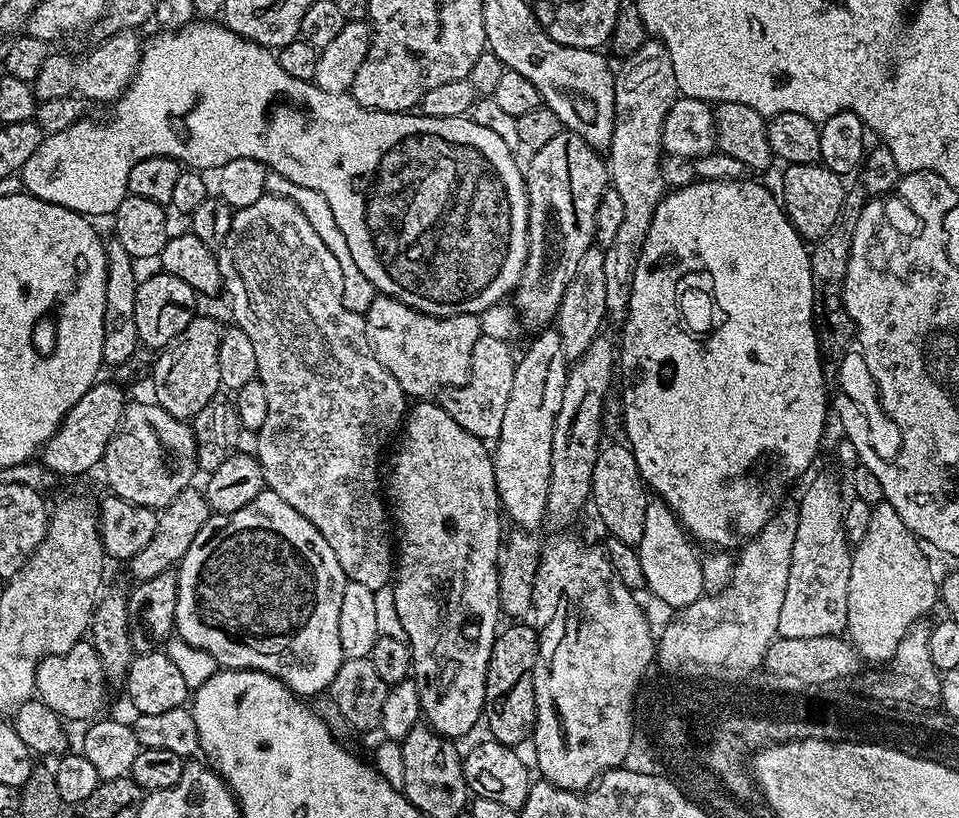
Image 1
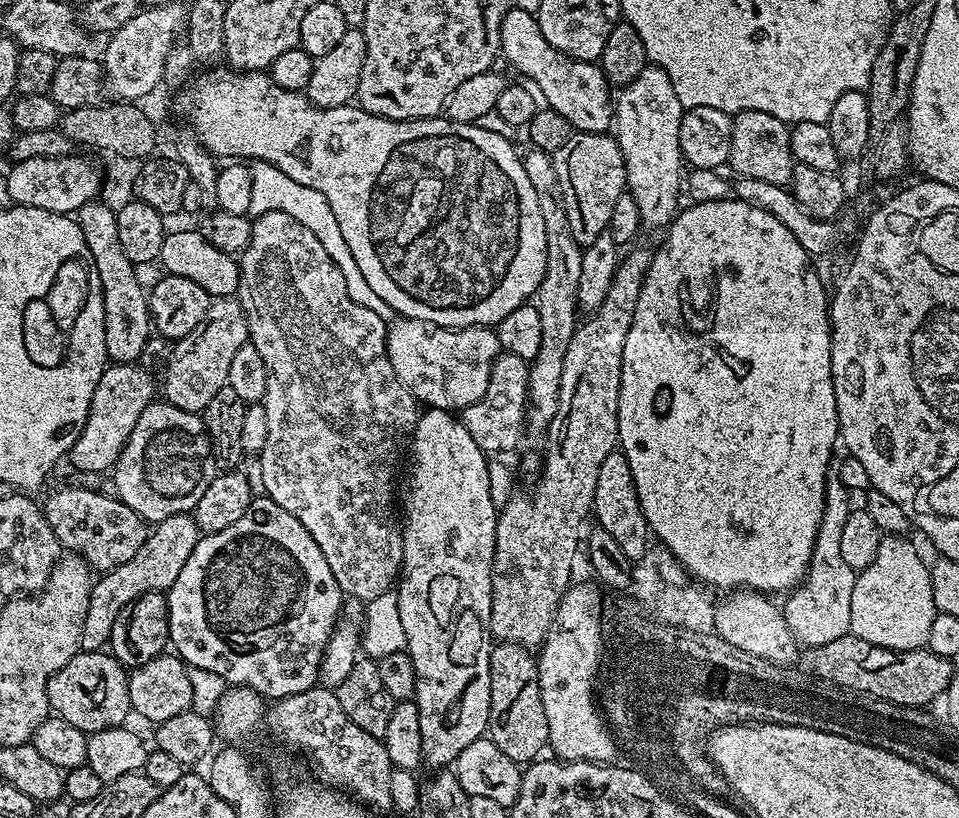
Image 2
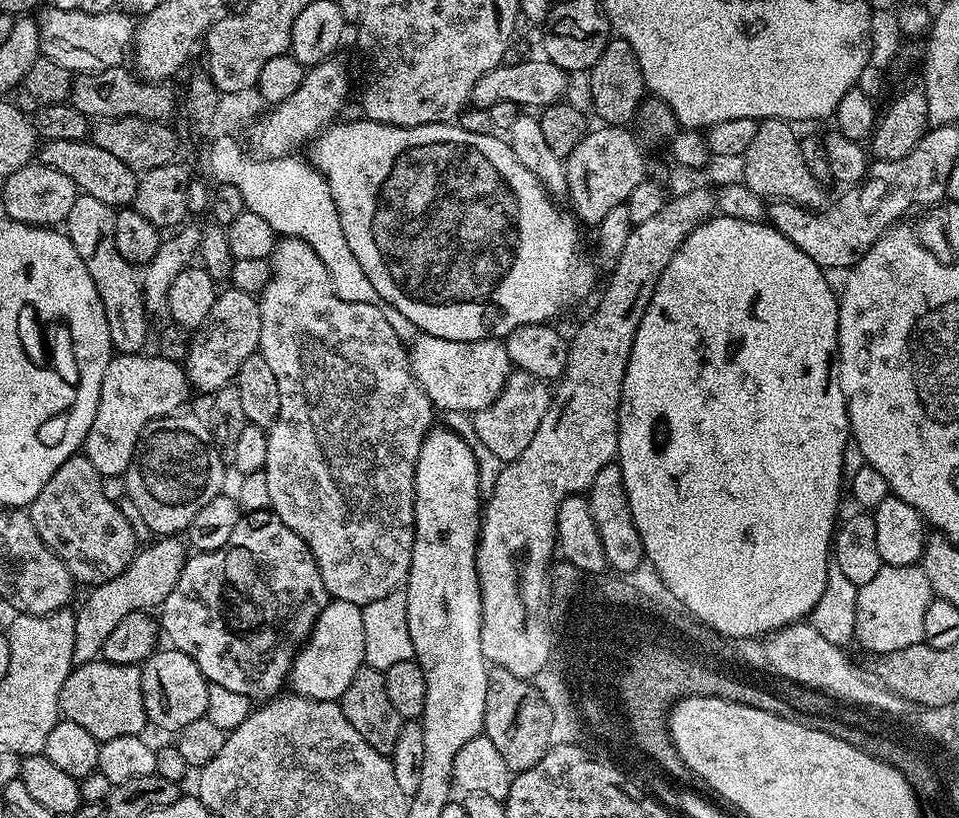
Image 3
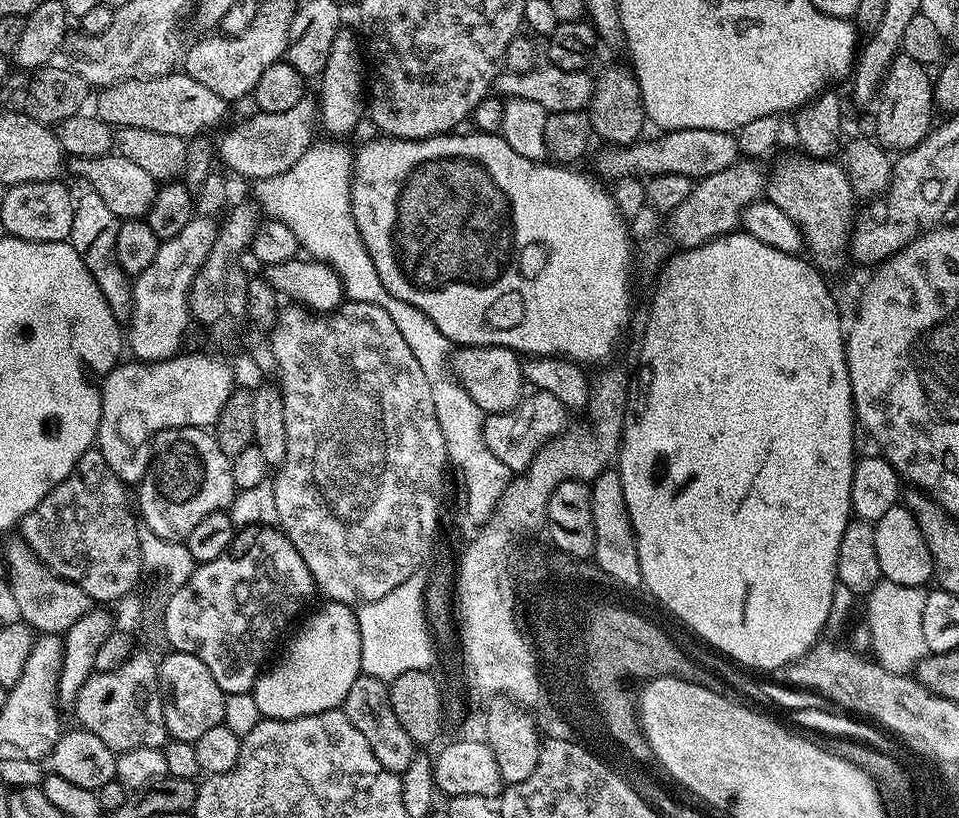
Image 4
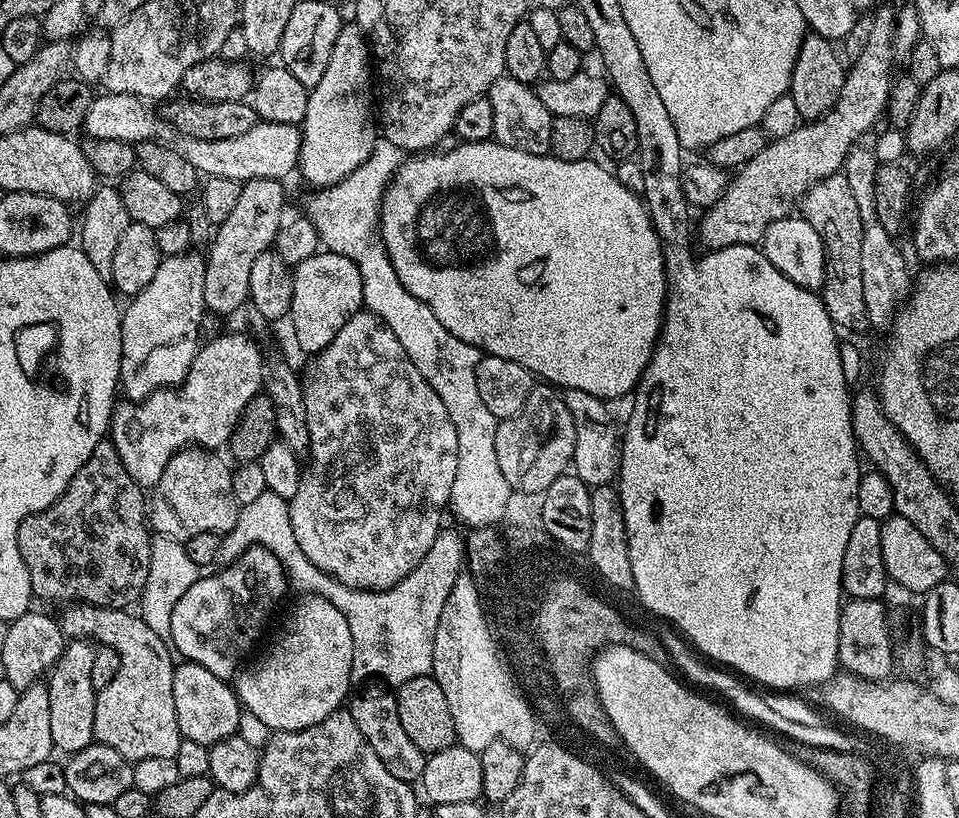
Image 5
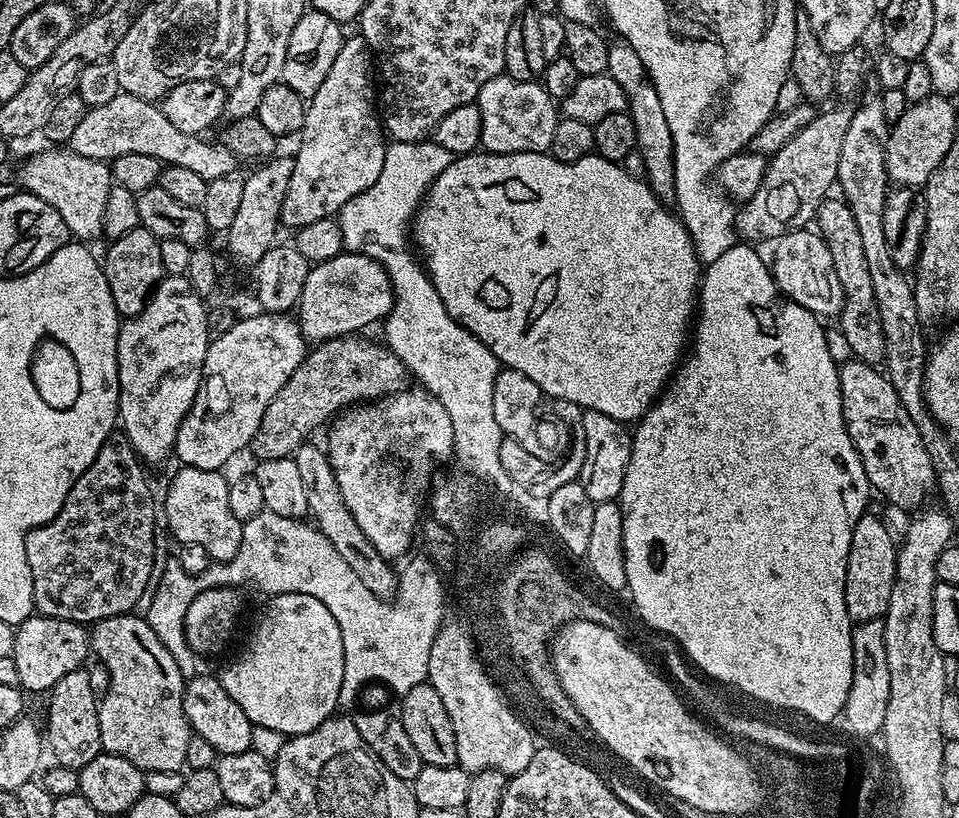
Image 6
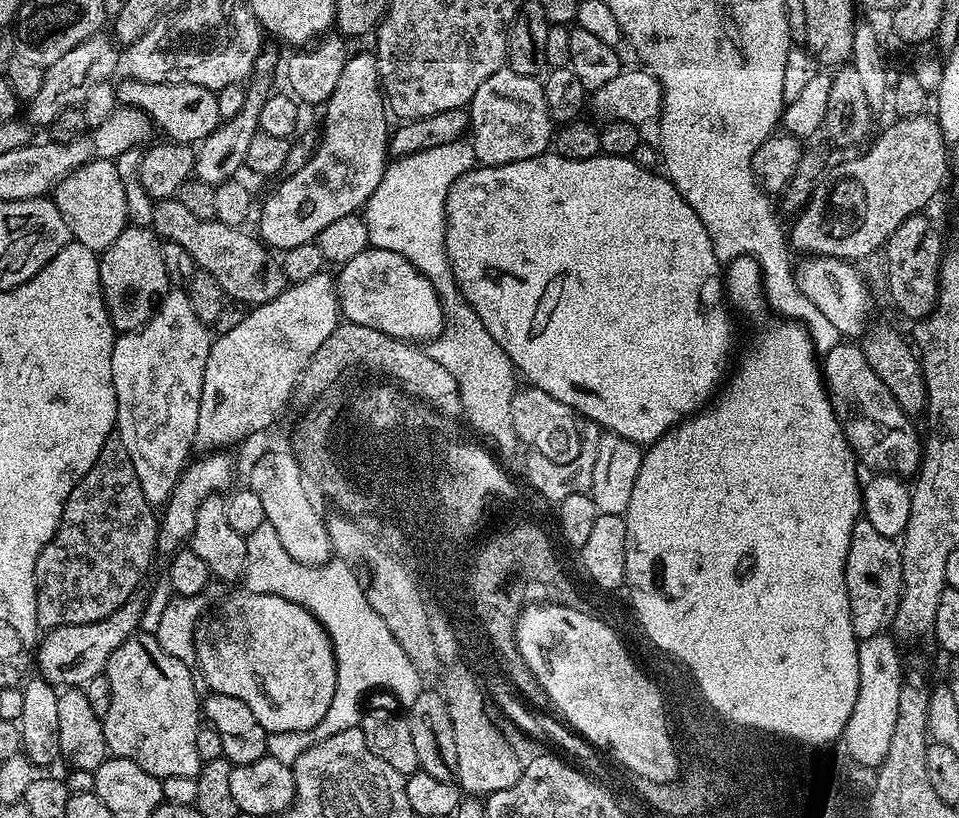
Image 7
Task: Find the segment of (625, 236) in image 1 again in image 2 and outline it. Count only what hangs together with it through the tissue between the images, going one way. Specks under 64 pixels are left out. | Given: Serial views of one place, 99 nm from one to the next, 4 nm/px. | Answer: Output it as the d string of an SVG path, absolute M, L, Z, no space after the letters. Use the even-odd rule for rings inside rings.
M649 63L634 82L623 85L615 97L614 135L626 166L626 191L638 205L640 222L645 229L667 229L681 207L680 188L682 192L686 165L680 155L680 127L685 111L682 102L678 102L678 94L674 94L670 74L653 63Z

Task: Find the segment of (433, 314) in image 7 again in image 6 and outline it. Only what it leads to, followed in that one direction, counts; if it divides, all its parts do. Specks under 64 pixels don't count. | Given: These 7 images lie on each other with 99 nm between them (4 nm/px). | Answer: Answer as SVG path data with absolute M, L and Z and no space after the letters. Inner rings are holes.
M345 250L339 256L309 267L298 305L300 332L308 342L360 334L371 324L379 325L391 312L393 303L392 279L385 268L368 256Z

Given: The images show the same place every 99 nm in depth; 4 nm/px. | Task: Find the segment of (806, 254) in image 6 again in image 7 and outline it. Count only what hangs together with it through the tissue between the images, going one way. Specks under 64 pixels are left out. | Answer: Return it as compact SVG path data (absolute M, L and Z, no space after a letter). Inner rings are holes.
M806 256L794 273L798 288L818 310L837 327L842 336L857 339L867 331L872 310L872 296L853 263L833 256ZM849 335L849 336L848 336Z

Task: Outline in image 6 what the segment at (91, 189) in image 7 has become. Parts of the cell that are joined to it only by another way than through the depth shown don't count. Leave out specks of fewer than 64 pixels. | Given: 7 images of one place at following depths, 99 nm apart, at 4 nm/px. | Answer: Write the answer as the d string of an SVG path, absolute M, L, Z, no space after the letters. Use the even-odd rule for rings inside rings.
M48 146L45 152L34 153L20 168L19 187L54 206L69 233L80 242L92 242L103 233L106 198L110 198L113 183L111 167L105 161L82 158L82 154L67 146Z

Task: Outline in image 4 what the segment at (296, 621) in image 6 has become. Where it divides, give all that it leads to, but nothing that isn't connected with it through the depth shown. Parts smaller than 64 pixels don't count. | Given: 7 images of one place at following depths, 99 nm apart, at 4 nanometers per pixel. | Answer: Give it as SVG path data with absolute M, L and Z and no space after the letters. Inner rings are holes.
M324 602L324 605L297 630L296 637L289 642L288 649L284 652L284 657L272 669L269 667L261 671L250 694L254 702L258 702L258 710L265 720L289 720L302 718L306 714L322 714L326 710L343 705L350 686L361 676L361 662L362 638L358 634L353 605Z

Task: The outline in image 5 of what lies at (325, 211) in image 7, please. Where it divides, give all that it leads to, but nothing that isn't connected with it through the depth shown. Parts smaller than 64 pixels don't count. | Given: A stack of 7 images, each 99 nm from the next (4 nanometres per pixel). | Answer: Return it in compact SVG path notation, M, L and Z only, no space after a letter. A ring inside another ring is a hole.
M354 22L341 23L338 30L338 38L334 42L334 50L330 53L330 62L326 65L326 70L322 73L322 79L318 81L318 86L314 86L308 93L308 101L306 102L306 118L300 128L300 163L298 165L299 175L304 175L304 180L308 184L316 184L312 186L327 186L335 184L341 180L343 176L349 176L354 169L362 166L362 162L366 162L366 158L370 158L370 154L374 150L378 139L378 116L374 111L374 64L370 59L370 49L368 40L364 36L364 31L360 29Z

